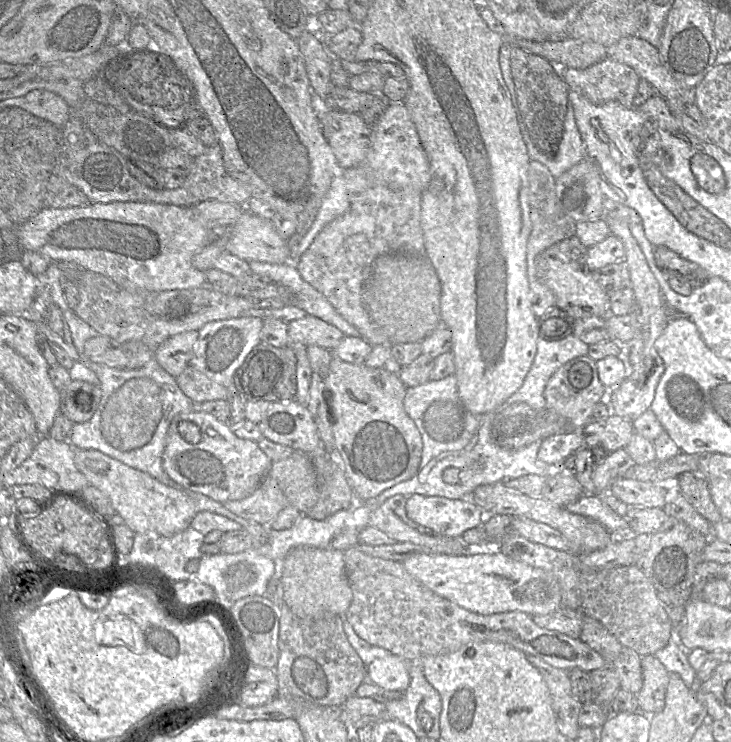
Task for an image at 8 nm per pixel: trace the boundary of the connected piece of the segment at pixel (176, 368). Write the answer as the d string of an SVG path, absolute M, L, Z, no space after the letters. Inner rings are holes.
M196 330L168 338L154 352L155 363L177 378L189 365L197 339Z

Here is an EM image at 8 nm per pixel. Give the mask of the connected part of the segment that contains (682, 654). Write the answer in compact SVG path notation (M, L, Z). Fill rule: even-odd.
M677 639L670 641L654 656L665 666L669 673L676 673L685 685L696 692L696 672L688 662L687 653Z

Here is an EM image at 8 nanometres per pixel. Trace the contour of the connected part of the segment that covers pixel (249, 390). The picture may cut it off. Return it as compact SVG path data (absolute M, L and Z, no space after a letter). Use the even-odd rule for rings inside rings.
M259 343L235 371L231 391L242 396L246 401L287 402L294 400L297 390L296 364L296 355L291 346L275 347Z

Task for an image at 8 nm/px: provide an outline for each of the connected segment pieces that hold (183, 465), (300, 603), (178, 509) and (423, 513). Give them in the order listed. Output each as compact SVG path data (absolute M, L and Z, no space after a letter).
M193 410L173 418L163 452L163 468L172 480L220 503L250 496L269 475L272 463L257 442L241 439L225 422Z
M299 546L281 561L283 597L290 610L300 618L319 618L324 614L344 614L353 593L346 575L344 552L332 547Z
M76 449L74 463L89 485L110 499L115 513L135 533L154 532L171 537L188 528L197 514L194 501L184 490L167 486L98 450Z
M413 494L407 497L406 512L412 521L437 534L458 538L466 530L482 525L485 519L483 510L470 498L449 499L441 496Z

